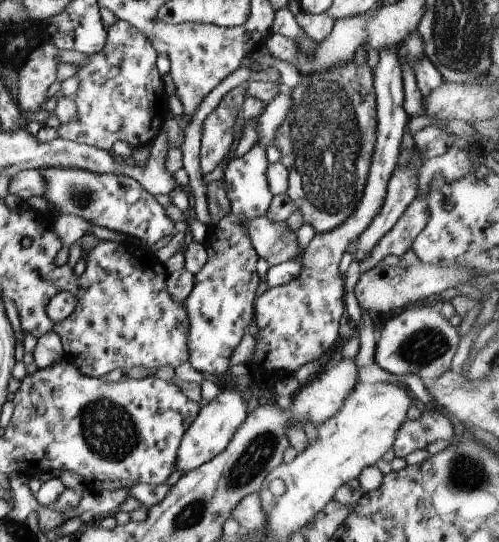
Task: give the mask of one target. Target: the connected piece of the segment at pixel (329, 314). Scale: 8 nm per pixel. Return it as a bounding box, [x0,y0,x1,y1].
[249,44,409,375]

